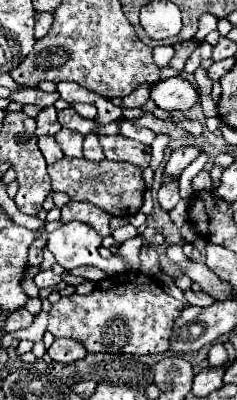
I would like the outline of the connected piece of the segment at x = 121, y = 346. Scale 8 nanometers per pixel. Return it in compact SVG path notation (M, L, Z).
M120 275L108 277L98 283L90 295L70 295L62 297L50 309L48 331L54 337L70 337L86 347L88 353L132 353L132 355L152 355L152 353L166 353L170 347L170 333L176 317L182 313L184 303L170 297L154 279L146 275Z

